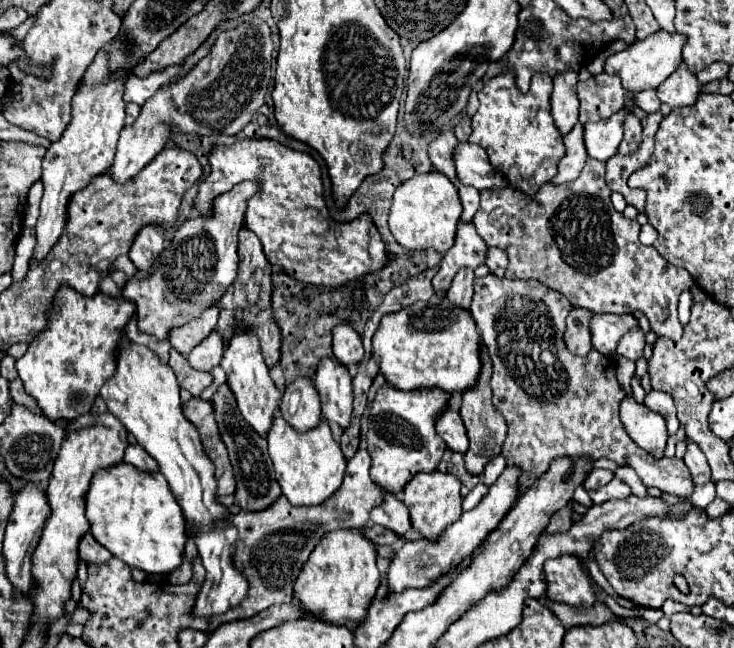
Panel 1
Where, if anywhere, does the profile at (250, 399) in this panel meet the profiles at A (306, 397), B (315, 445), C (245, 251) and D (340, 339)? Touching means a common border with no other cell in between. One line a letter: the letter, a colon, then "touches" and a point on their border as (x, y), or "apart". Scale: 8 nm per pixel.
A: touches (280, 403)
B: touches (271, 424)
C: touches (258, 345)
D: apart

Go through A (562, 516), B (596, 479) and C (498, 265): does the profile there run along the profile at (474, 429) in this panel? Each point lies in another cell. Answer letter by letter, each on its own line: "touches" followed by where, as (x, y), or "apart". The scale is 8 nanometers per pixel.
A: apart
B: apart
C: apart

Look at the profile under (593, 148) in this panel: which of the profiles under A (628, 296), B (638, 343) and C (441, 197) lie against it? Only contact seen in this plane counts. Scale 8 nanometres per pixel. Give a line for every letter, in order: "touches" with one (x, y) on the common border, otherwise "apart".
A: touches (597, 160)
B: apart
C: apart

